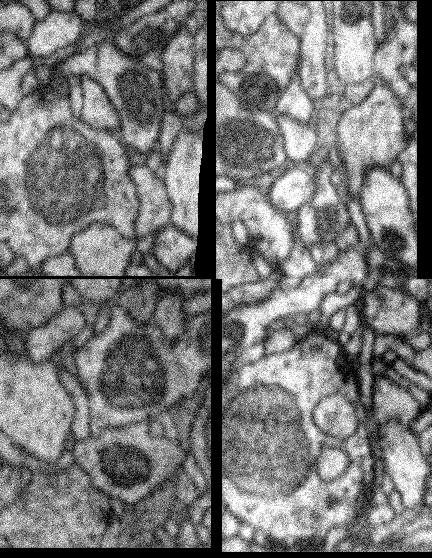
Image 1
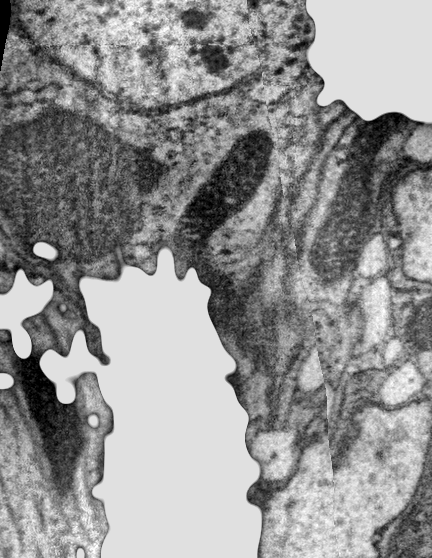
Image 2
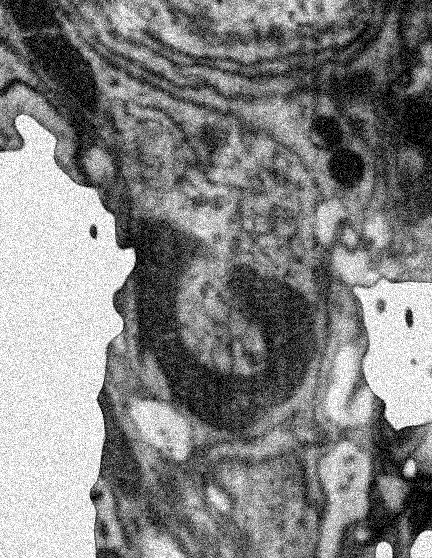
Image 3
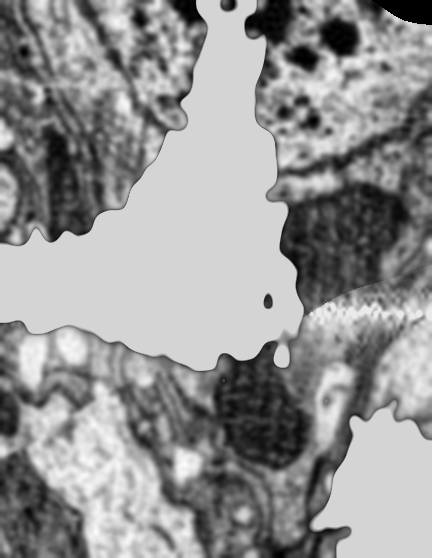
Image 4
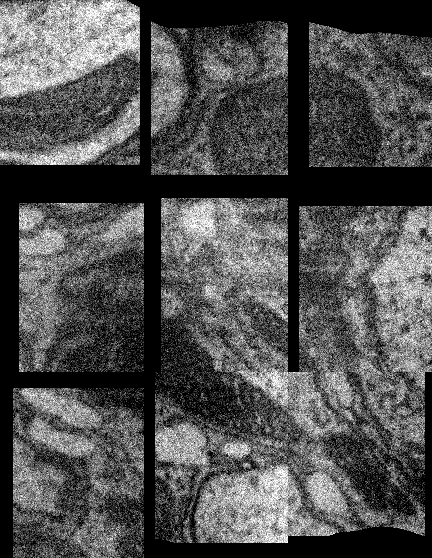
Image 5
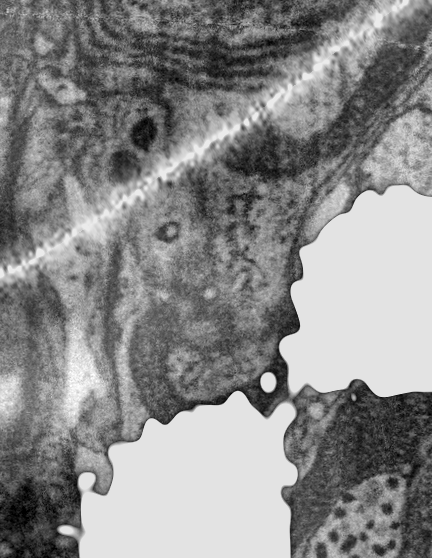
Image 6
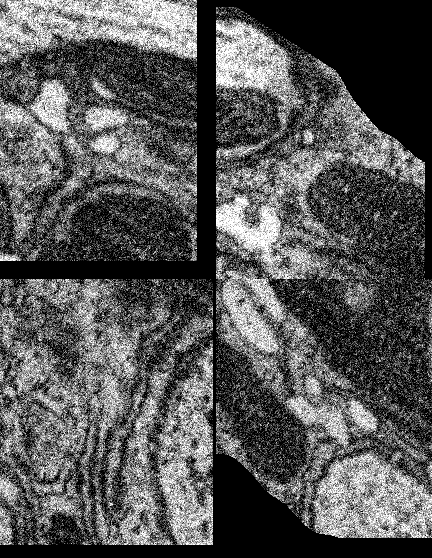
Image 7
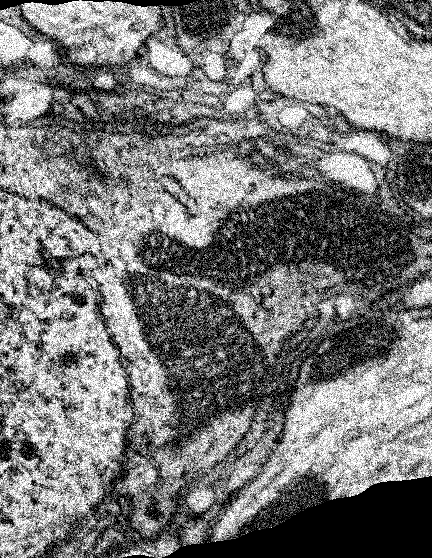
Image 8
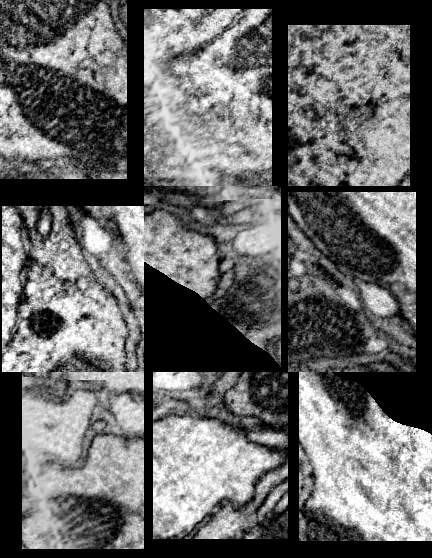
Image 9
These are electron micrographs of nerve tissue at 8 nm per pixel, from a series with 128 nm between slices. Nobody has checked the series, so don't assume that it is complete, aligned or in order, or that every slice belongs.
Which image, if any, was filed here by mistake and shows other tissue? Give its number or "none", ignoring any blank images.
1

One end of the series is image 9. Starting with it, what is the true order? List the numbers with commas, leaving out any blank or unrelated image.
9, 8, 4, 2, 5, 7, 3, 6

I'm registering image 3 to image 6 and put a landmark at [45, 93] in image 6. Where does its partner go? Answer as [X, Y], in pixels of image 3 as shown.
[428, 95]

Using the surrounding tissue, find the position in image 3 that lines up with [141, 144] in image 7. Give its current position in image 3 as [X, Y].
[343, 375]

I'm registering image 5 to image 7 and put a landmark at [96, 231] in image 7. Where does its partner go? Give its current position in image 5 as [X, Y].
[83, 313]

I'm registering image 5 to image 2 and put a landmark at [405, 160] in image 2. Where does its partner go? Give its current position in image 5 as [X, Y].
[313, 487]

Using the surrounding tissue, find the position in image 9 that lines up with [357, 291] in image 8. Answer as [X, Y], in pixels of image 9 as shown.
[327, 287]

